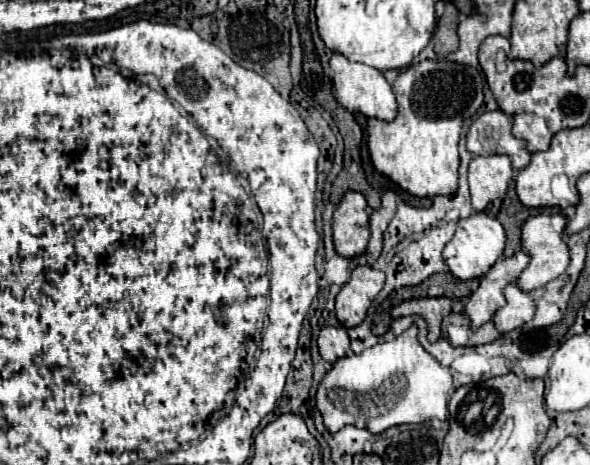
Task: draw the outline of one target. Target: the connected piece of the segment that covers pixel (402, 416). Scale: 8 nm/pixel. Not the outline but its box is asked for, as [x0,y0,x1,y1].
[316,326,452,434]

